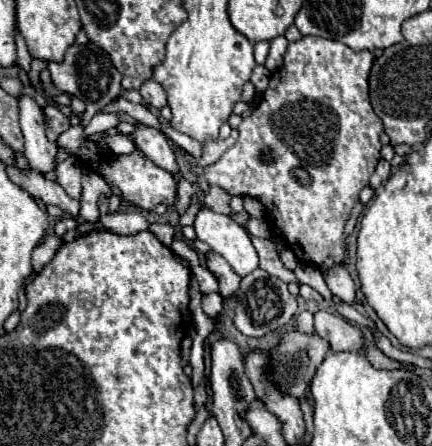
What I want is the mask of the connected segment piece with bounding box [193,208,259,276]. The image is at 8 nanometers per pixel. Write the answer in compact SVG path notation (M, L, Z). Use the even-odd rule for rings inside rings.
M201 208L195 216L193 228L197 238L221 254L239 276L247 276L259 266L259 258L247 230L231 216Z

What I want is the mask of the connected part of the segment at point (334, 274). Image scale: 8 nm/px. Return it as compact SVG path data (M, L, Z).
M337 264L335 268L331 268L329 272L325 272L325 282L329 286L329 290L333 292L333 296L341 298L341 302L355 302L355 284L347 272L347 268L343 264Z

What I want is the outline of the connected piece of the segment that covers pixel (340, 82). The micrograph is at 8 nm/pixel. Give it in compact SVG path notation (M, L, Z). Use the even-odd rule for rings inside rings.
M303 36L291 42L285 64L271 74L259 106L239 124L237 142L219 162L205 168L209 184L221 186L231 196L257 198L265 206L265 218L273 224L285 246L293 250L303 264L317 266L321 272L345 260L343 226L381 158L379 134L383 124L369 102L369 72L373 60L375 56L369 50L353 52L337 40L319 36Z

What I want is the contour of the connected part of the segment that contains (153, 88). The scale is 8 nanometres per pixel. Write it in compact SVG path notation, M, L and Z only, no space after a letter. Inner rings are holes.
M147 80L147 82L143 82L143 86L141 86L139 92L141 92L145 104L149 104L149 106L153 106L153 108L163 108L163 106L167 106L167 94L165 94L165 90L161 88L159 82Z

